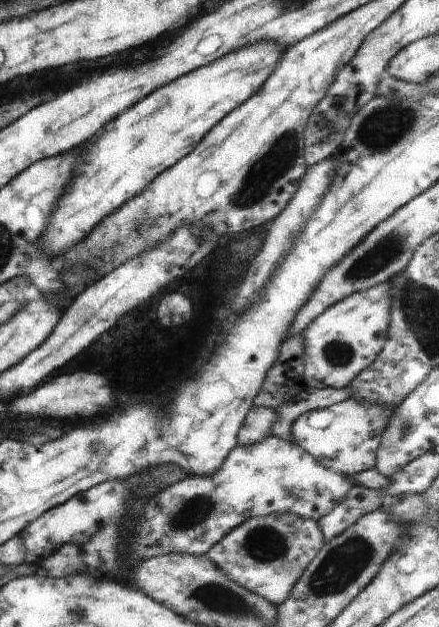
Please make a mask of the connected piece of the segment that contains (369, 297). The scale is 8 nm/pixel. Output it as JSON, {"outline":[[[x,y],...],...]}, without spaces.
{"outline":[[[391,281],[356,292],[328,307],[303,331],[304,379],[308,387],[342,389],[382,351],[390,321]]]}

